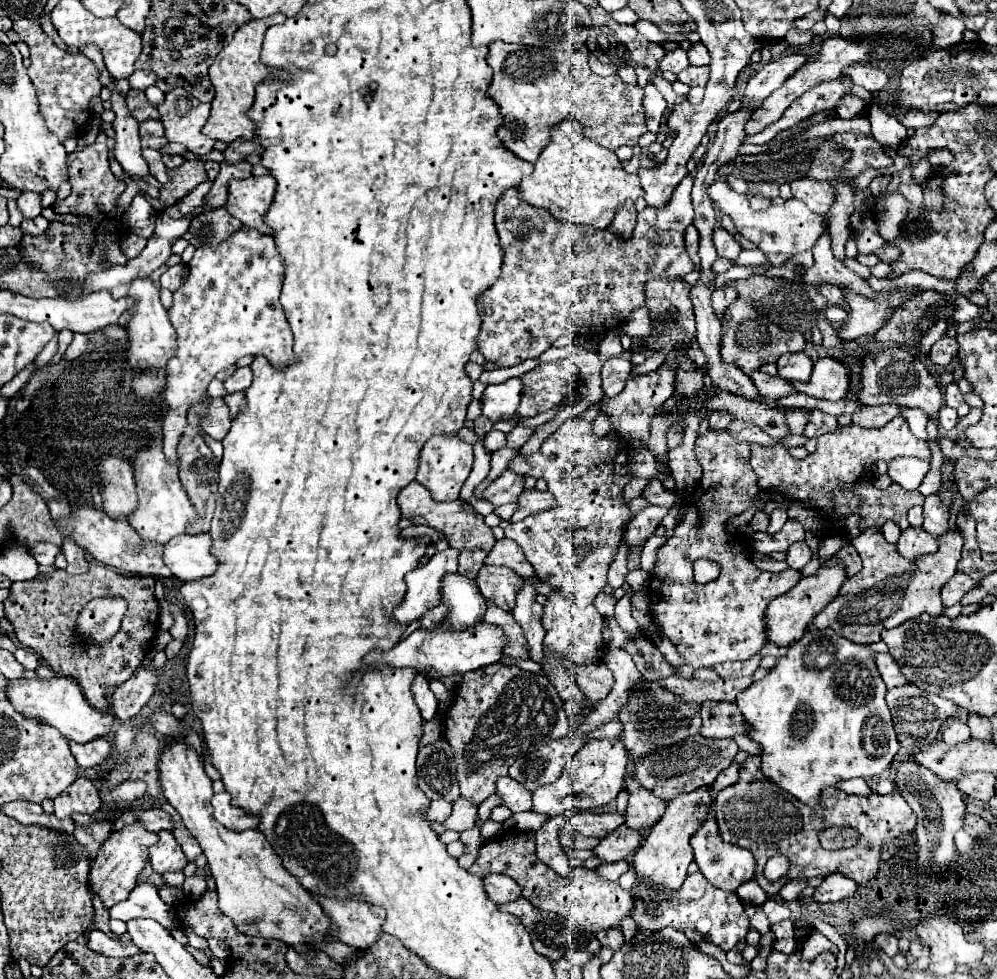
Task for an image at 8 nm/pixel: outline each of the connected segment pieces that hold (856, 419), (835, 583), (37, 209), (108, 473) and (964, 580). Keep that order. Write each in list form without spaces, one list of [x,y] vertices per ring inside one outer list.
[[[866,406],[856,416],[852,416],[852,424],[860,428],[882,428],[892,418],[896,418],[900,412],[900,406]]]
[[[820,566],[820,570],[814,576],[802,578],[796,584],[796,588],[792,588],[784,596],[778,596],[776,600],[772,600],[766,610],[766,616],[764,616],[768,642],[776,644],[776,646],[790,646],[792,642],[800,640],[804,636],[806,626],[810,624],[812,616],[816,612],[820,612],[820,608],[824,608],[824,604],[828,604],[828,600],[832,600],[832,596],[836,596],[836,592],[844,580],[846,580],[846,572],[842,566]]]
[[[22,192],[22,196],[18,198],[18,210],[26,220],[34,220],[42,212],[40,196],[32,196],[32,192]]]
[[[104,456],[100,462],[100,474],[106,482],[102,486],[104,512],[108,512],[114,520],[130,516],[138,508],[134,472],[130,464],[124,464],[124,460],[116,460],[114,456]]]
[[[956,572],[956,576],[952,576],[952,580],[948,580],[948,584],[944,584],[942,600],[946,606],[952,606],[952,604],[960,602],[962,596],[968,594],[972,588],[976,588],[976,582],[970,576]]]

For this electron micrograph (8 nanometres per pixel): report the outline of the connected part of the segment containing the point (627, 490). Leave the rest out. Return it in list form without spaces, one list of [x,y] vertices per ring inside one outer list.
[[[632,478],[632,480],[624,486],[624,494],[622,494],[624,502],[628,504],[628,502],[634,500],[636,496],[640,496],[640,492],[642,492],[644,486],[646,486],[646,482],[648,482],[648,478]]]

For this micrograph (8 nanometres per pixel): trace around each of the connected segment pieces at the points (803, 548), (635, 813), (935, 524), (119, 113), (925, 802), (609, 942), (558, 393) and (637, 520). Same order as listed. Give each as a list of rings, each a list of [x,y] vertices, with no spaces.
[[[796,542],[792,544],[792,548],[788,548],[786,552],[786,562],[792,570],[802,570],[806,562],[810,562],[812,558],[812,552],[810,548],[806,546],[806,542]]]
[[[626,778],[626,788],[630,794],[626,810],[626,826],[630,830],[646,834],[664,814],[664,802],[656,800],[648,790],[640,788],[640,784],[636,784],[632,778]]]
[[[936,494],[926,496],[924,502],[924,530],[928,534],[932,534],[934,538],[942,536],[944,532],[948,532],[948,518],[950,518],[950,510],[940,502],[940,498]]]
[[[110,82],[108,88],[112,90],[112,110],[116,114],[116,120],[114,120],[116,160],[120,162],[124,172],[130,174],[130,178],[140,186],[140,194],[148,196],[146,190],[150,188],[150,184],[146,182],[146,176],[150,176],[150,172],[148,172],[148,164],[146,164],[142,150],[140,150],[138,124],[136,124],[136,120],[132,120],[124,98],[114,90],[114,82]]]
[[[902,760],[894,770],[896,786],[900,788],[902,796],[906,796],[910,808],[914,808],[918,816],[916,836],[918,836],[918,850],[932,852],[932,862],[952,862],[954,860],[954,834],[964,826],[964,802],[962,794],[954,784],[944,784],[934,772],[928,772],[924,766]]]
[[[608,928],[608,932],[598,932],[596,938],[604,948],[610,948],[610,950],[618,950],[624,944],[620,928]]]
[[[556,360],[520,376],[522,402],[518,406],[520,416],[536,416],[542,408],[564,402],[578,384],[578,366],[570,360]]]
[[[646,506],[640,510],[626,526],[624,538],[630,546],[642,544],[648,536],[654,534],[654,530],[660,526],[662,518],[668,514],[668,508],[658,508],[658,506]]]

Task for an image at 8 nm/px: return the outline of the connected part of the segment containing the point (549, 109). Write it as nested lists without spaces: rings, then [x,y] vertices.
[[[492,42],[488,52],[488,64],[494,70],[492,84],[488,88],[488,96],[500,106],[502,114],[502,126],[498,128],[500,142],[514,154],[520,156],[526,162],[536,162],[540,152],[550,142],[550,130],[568,118],[578,120],[586,129],[586,135],[590,140],[598,142],[600,146],[608,150],[616,150],[620,146],[636,146],[638,138],[646,132],[644,124],[644,108],[642,108],[642,88],[638,86],[626,86],[618,76],[600,78],[596,76],[588,66],[588,48],[582,44],[582,48],[554,52],[548,48],[536,48],[536,46],[522,46],[522,44],[504,44],[504,42]]]

